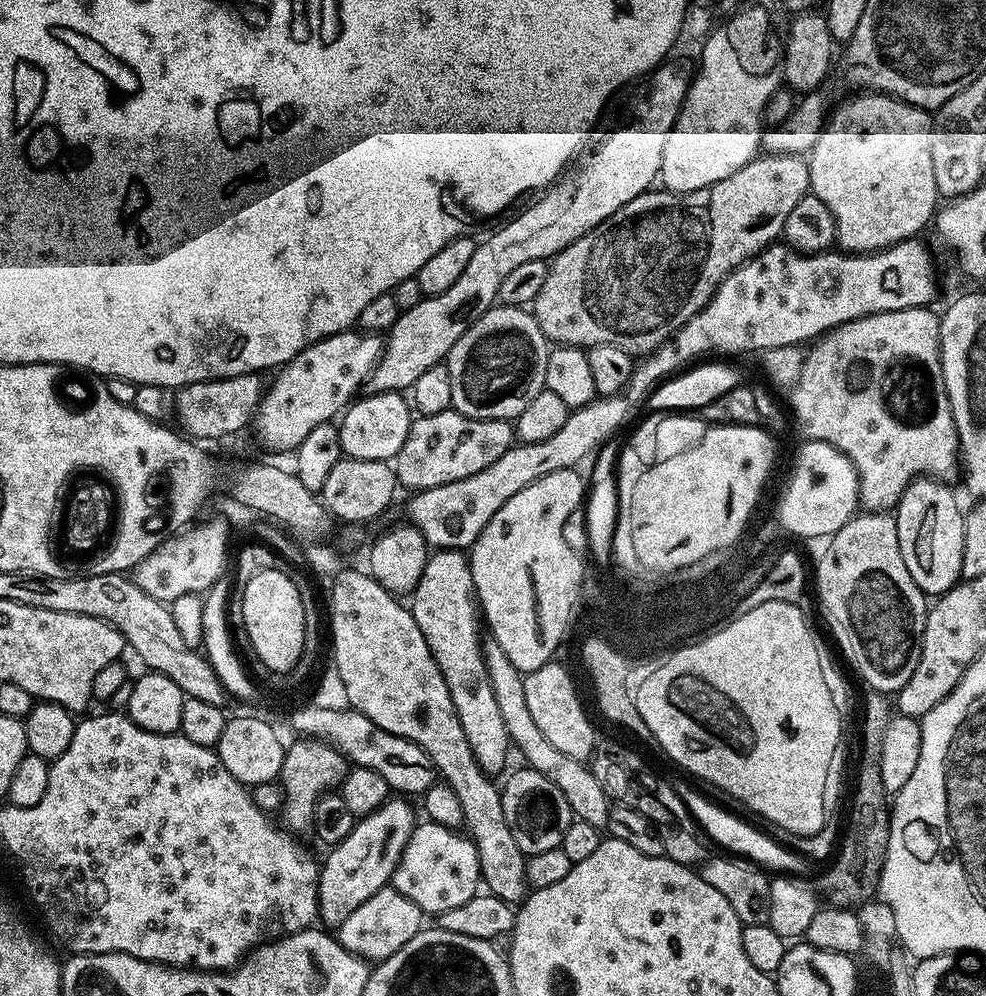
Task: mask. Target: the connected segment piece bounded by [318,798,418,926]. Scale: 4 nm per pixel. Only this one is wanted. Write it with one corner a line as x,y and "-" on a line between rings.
389,798
385,804
378,806
378,810
359,817
342,842
331,845
329,852
332,853
322,860
320,870
318,916
321,921
325,920
325,925
338,926
346,922
346,918
350,918
350,914
354,914
354,910
366,902
366,898
374,898
378,890
389,887
394,870
402,858
402,850
406,850
406,842
418,823
418,817
404,800
407,799

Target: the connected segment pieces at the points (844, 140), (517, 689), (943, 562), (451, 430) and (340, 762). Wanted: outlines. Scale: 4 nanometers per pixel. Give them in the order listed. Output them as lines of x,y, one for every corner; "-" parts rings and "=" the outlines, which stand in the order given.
871,90
860,95
864,96
852,96
833,112
831,109
807,157
808,186
811,195
822,198
834,214
836,244
843,251
857,254
879,252
891,244
919,237
938,208
931,154
933,117
925,109
915,108
894,96
=
491,638
485,639
483,646
486,670
490,674
490,686
494,686
498,711
502,713
502,722
506,722
509,741
514,745
515,751
517,748
524,755
523,763
550,782
554,782
558,790
562,790
562,798
570,802
570,810
575,819
590,822
590,826
601,830
607,829
613,801
609,800
606,790
602,790
602,782
594,778
591,767
585,761
570,758
570,754
562,754
562,750
553,746
546,734
538,730
538,725
534,723
530,709
526,706
524,676
514,666
514,662
506,658
506,650
502,650
502,646
498,646
498,642
=
917,478
894,509
898,546
902,546
906,570
910,570
910,578
932,598
943,596
961,579
964,512
948,487
935,478
=
455,410
429,416
417,415
406,434
406,442
402,442
402,450
398,450
394,461
399,487
419,490
442,486
446,482
458,482
458,478
470,478
470,474
478,474
478,470
486,470
490,462
502,458
502,454
506,454
513,443
514,428
507,420
475,420
=
300,738
297,744
289,743
284,753
284,765
278,781
284,788
285,802
282,807
283,827
293,833
309,831
316,803
325,792
335,789
343,780
346,771
346,757
337,748
320,738

